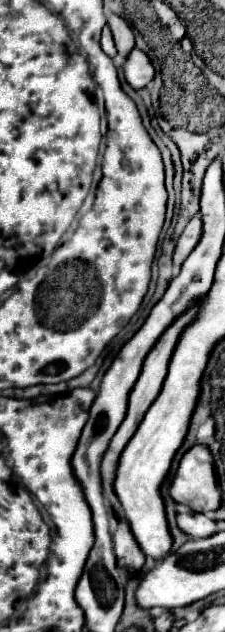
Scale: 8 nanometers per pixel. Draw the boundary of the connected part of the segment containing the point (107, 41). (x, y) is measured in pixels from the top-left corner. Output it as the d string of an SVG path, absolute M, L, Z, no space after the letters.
M105 26L105 28L103 28L103 36L101 36L101 48L103 48L103 52L105 52L107 56L115 58L117 50L115 50L115 44L113 44L113 36L111 36L111 30L109 30L109 26Z

